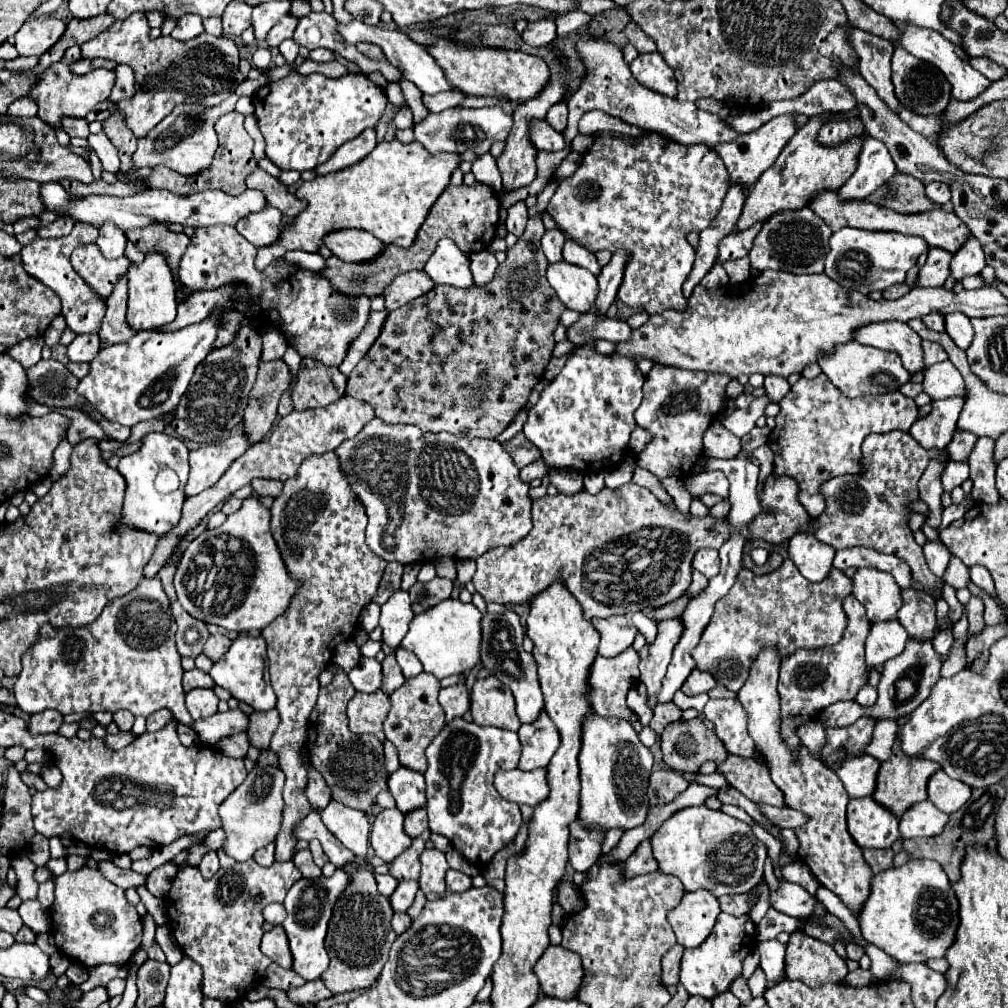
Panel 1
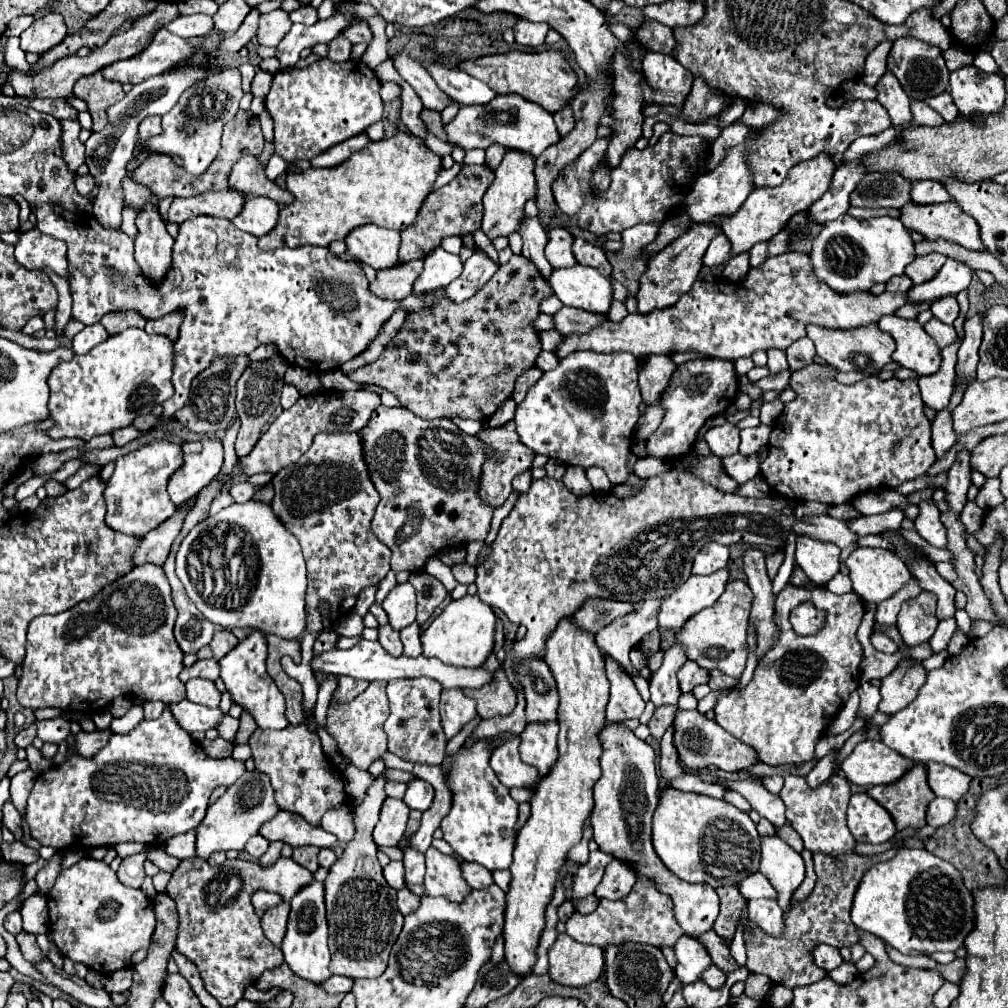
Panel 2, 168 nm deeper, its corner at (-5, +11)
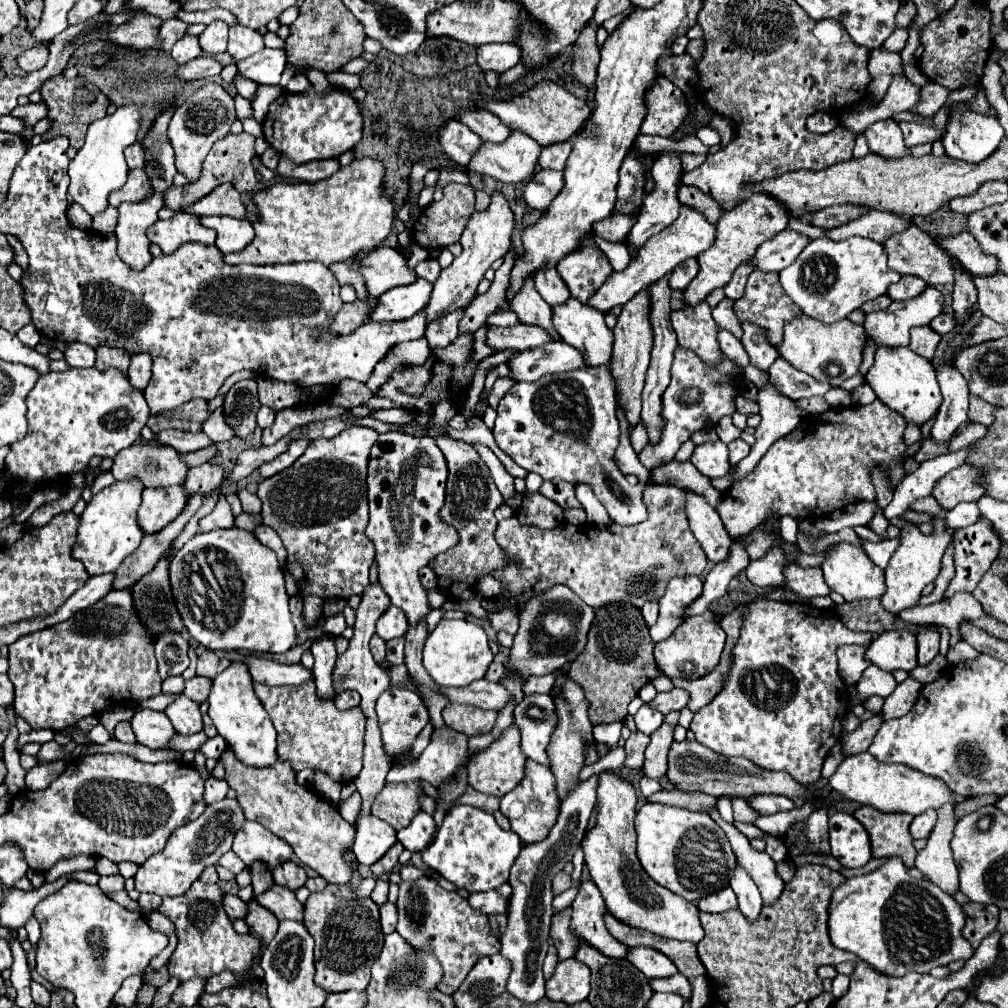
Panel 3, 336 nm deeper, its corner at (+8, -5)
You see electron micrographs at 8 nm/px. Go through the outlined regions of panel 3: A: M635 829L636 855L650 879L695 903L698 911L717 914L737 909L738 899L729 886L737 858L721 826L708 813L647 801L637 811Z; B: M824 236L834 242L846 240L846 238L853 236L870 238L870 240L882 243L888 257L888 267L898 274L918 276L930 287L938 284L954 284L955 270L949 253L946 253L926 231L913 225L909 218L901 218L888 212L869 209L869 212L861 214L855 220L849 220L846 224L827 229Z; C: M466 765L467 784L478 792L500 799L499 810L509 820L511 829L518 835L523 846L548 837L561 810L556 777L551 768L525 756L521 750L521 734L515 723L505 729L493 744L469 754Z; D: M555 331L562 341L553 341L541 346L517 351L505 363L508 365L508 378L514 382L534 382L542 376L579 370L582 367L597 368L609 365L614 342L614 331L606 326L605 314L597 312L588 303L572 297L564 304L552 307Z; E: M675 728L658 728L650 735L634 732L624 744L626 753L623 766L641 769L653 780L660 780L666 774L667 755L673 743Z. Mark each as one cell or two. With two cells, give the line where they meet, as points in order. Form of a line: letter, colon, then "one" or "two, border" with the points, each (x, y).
A: two, border (728, 886), (701, 897), (695, 903)
B: two, border (912, 225), (904, 230), (895, 232), (882, 243)
C: two, border (529, 759), (525, 764), (522, 778), (500, 799)
D: two, border (562, 341), (569, 343), (581, 354), (585, 366)
E: two, border (649, 735), (644, 752), (641, 769)

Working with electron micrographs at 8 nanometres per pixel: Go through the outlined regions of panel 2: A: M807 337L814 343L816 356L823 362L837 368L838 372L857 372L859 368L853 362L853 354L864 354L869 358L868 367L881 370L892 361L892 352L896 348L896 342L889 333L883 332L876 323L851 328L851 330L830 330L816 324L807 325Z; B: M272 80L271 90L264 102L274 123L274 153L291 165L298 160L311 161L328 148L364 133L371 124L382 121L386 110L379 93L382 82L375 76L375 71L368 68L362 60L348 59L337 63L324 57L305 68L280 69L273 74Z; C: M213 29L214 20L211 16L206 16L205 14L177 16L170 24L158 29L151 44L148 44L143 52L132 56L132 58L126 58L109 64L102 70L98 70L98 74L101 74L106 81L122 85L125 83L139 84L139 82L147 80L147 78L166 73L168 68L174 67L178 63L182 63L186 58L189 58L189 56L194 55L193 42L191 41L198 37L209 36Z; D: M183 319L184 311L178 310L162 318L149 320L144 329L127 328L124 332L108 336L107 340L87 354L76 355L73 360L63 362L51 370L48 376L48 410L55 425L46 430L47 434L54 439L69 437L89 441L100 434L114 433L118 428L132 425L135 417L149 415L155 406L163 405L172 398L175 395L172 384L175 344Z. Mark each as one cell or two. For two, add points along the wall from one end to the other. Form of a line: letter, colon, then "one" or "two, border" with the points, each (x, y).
A: one
B: one
C: two, border (163, 27), (177, 35), (190, 41)
D: two, border (143, 329), (148, 332), (165, 334), (175, 340)

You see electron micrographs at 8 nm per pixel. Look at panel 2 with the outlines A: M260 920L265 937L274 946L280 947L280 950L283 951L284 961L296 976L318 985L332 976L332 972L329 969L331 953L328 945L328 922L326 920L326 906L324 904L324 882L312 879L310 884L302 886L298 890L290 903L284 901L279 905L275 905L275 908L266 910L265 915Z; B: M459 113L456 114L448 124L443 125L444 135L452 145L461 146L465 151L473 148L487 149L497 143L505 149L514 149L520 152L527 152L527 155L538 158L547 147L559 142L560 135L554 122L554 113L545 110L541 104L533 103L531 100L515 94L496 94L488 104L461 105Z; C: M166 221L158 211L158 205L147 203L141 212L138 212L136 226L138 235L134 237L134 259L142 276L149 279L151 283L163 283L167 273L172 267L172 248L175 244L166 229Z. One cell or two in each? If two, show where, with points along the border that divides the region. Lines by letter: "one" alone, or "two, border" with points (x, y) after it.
A: two, border (290, 903), (286, 930), (283, 933), (280, 946)
B: one
C: one

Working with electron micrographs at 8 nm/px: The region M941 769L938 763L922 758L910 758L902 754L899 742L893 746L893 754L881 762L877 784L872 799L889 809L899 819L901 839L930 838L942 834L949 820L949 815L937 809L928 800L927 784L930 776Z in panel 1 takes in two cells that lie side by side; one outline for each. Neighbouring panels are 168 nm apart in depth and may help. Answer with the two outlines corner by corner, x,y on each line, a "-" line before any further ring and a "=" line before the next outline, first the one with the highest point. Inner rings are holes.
895,742
893,746
893,754
888,760
881,762
880,770
878,770
877,784
872,799
889,809
892,815
897,816
899,820
902,818
907,809
928,800
927,784
930,776
941,769
938,763
922,758
910,758
902,754
899,749
899,742
=
930,800
916,803
899,820
901,839
937,837
945,830
948,820
949,815
937,809

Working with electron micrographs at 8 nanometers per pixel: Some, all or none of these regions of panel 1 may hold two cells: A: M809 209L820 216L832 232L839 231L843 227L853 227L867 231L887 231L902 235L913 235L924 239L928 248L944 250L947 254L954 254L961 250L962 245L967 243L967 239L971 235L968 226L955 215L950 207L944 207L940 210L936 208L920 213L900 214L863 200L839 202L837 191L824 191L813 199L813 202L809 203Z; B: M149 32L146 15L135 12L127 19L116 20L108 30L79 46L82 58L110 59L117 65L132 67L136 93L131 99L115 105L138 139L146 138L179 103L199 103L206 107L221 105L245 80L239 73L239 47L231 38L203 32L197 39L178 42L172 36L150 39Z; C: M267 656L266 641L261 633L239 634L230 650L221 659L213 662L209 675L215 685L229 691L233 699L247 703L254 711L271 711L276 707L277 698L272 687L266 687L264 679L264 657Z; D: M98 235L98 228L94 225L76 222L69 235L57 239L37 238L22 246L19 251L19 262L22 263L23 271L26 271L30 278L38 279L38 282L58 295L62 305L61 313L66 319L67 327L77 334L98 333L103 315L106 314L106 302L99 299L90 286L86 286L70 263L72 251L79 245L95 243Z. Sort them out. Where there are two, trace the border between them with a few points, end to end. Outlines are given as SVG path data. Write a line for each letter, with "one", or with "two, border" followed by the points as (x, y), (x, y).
A: one
B: one
C: one
D: one

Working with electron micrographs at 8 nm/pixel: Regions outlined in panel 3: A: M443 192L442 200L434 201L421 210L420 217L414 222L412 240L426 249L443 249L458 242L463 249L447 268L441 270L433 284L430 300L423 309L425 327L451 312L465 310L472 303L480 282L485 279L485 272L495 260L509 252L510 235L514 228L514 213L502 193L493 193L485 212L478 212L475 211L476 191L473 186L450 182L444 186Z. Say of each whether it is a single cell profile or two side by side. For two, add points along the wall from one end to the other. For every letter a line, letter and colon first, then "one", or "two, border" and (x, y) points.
A: two, border (474, 210), (460, 234), (459, 241)

